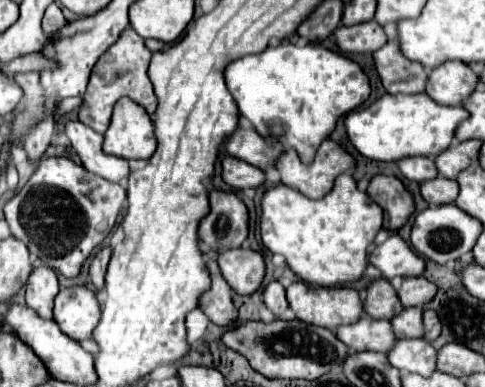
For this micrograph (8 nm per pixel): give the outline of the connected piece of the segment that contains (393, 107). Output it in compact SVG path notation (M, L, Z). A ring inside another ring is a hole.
M424 92L420 94L384 94L368 108L350 112L344 120L346 134L354 148L370 158L382 162L396 162L406 156L438 156L454 138L456 126L468 118L462 106L440 106Z

